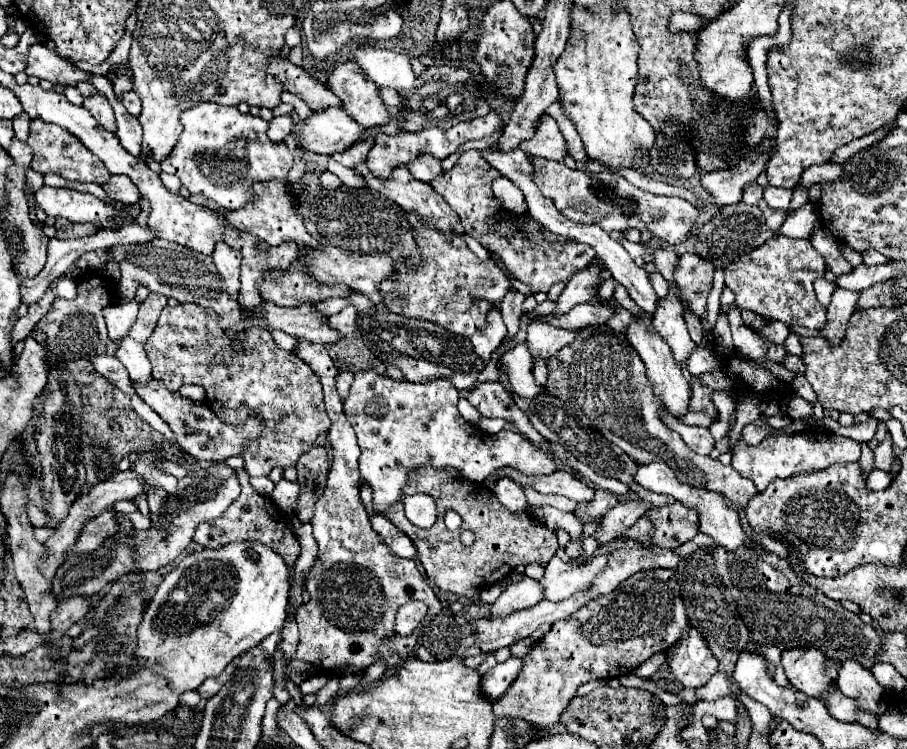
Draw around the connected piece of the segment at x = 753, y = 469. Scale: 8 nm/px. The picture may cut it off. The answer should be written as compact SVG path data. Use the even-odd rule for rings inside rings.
M806 428L796 434L778 434L764 438L760 444L750 446L742 440L736 442L734 446L734 470L740 472L744 478L750 478L756 486L758 492L764 492L768 484L776 478L792 478L798 474L810 474L816 470L830 468L832 464L850 464L858 462L860 458L860 444L856 440L832 434L828 430L818 430L818 428Z

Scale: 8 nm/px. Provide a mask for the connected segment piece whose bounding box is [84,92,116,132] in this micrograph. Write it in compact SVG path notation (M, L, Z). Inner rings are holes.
M100 92L96 96L90 96L84 100L84 108L88 108L88 112L98 120L98 124L102 128L106 128L108 132L116 132L116 118L112 112L110 102L106 100L106 96L102 96Z

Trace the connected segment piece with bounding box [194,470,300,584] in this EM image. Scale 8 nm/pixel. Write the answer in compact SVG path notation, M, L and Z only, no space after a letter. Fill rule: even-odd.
M236 470L236 476L238 476L240 486L242 486L240 498L244 498L244 500L242 502L232 502L228 506L228 510L220 518L200 524L200 528L196 528L194 542L198 542L204 548L214 550L214 548L220 548L224 544L230 544L234 540L258 540L258 542L262 542L264 546L272 548L274 552L278 552L284 558L284 562L288 566L288 582L292 584L292 578L294 578L294 562L296 562L296 558L300 554L300 544L298 544L294 532L286 526L286 522L278 522L280 512L276 510L276 506L266 496L258 494L250 486L250 476L248 476L246 470Z

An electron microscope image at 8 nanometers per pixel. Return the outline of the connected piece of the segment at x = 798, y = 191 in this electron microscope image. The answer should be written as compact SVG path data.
M796 186L796 188L794 188L794 196L792 196L792 202L790 202L788 212L794 212L794 210L802 208L806 202L808 202L808 190L802 188L802 186Z

